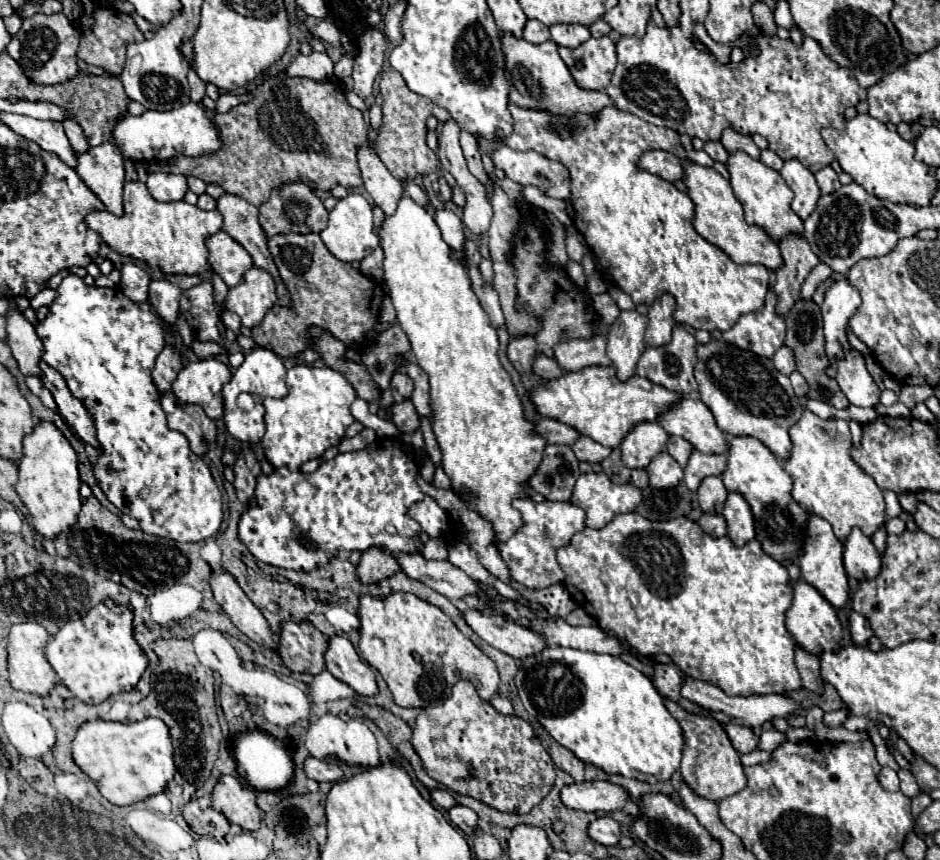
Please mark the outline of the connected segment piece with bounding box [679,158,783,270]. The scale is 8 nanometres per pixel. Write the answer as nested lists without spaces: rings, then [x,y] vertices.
[[[679,158],[683,168],[683,182],[687,186],[687,196],[695,204],[693,228],[711,244],[719,246],[737,264],[763,264],[769,270],[777,270],[783,260],[777,242],[773,242],[767,232],[759,226],[749,226],[743,218],[743,208],[735,198],[729,180],[725,180],[715,168],[701,166],[689,158]]]

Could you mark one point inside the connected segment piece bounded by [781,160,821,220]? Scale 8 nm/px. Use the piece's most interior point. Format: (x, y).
(799, 179)

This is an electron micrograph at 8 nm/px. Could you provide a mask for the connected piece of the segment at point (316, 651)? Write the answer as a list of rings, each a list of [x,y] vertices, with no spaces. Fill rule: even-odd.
[[[285,622],[279,636],[279,656],[291,672],[321,674],[327,638],[311,622]]]

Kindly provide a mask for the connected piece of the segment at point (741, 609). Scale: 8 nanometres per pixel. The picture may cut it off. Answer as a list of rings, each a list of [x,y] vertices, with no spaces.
[[[629,512],[629,514],[615,516],[615,520],[601,530],[583,528],[581,532],[577,532],[571,538],[569,546],[559,548],[557,562],[565,572],[565,588],[569,590],[573,600],[581,608],[587,610],[587,614],[597,622],[599,628],[623,638],[639,654],[643,654],[643,656],[667,654],[685,674],[689,674],[697,680],[713,682],[713,684],[721,686],[721,690],[727,692],[729,696],[753,696],[753,694],[771,694],[771,692],[785,694],[785,692],[799,690],[803,686],[799,672],[795,668],[795,640],[785,628],[785,612],[789,610],[791,600],[793,600],[793,588],[789,584],[789,574],[783,564],[779,564],[775,558],[771,558],[763,552],[763,548],[757,540],[751,540],[743,548],[737,548],[737,546],[733,546],[733,542],[727,536],[723,536],[723,538],[707,536],[693,520],[689,520],[685,516],[669,520],[669,522],[651,522],[651,520],[645,520],[643,516],[639,516],[637,512]]]

